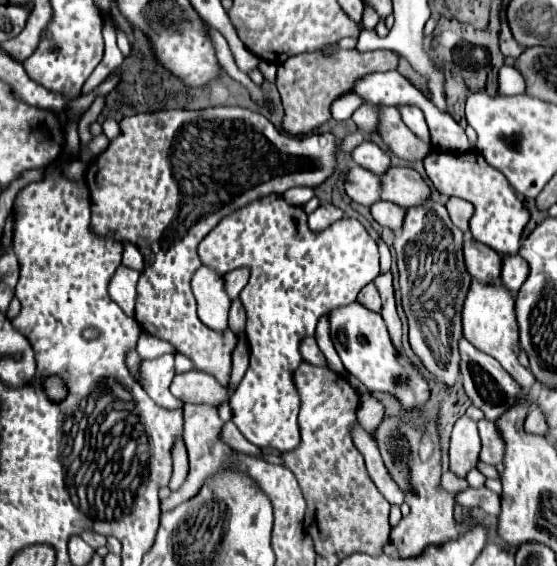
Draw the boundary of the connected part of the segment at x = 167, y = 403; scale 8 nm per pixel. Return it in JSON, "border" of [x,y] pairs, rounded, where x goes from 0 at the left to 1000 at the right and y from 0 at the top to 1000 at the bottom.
{"border":[[[311,625],[285,629],[278,636],[253,640],[253,668],[260,693],[293,721],[321,721],[325,710],[303,693],[303,678],[314,664]]]}

